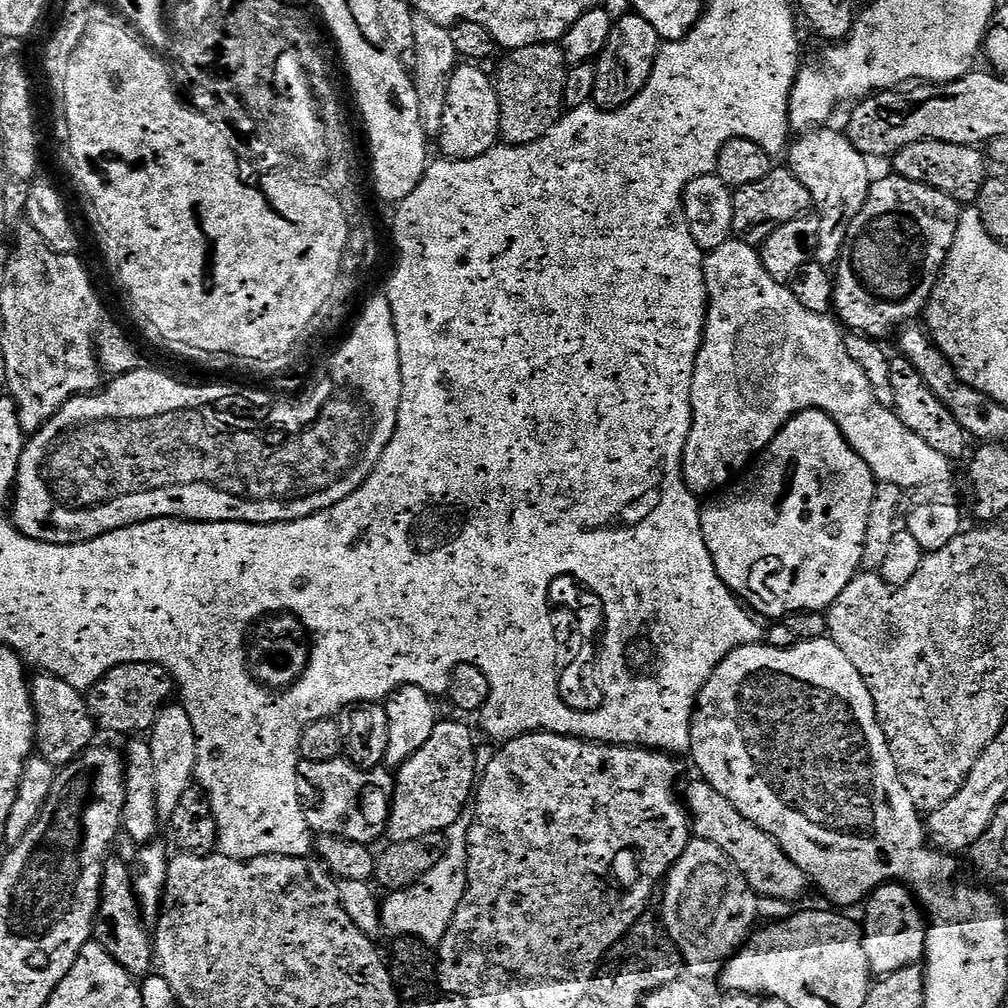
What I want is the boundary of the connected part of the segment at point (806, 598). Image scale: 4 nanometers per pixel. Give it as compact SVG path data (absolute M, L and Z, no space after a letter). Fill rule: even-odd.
M810 411L800 412L786 421L779 434L768 443L768 447L760 453L755 463L747 469L746 475L740 479L737 479L731 486L725 487L719 494L713 495L707 501L709 504L700 508L700 533L712 559L712 565L716 567L716 573L720 575L720 580L732 591L733 596L743 601L757 617L769 616L772 620L780 620L784 616L784 620L793 614L823 613L836 601L838 594L846 590L846 586L858 575L865 561L864 539L870 518L870 502L874 498L877 485L872 471L844 439L840 427L825 412Z

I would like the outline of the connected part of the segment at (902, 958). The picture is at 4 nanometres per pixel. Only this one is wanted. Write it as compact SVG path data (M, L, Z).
M898 883L881 884L863 905L862 946L866 950L868 971L873 977L889 976L894 974L894 970L902 970L924 960L928 933L926 916L918 900L916 905L915 898L908 892L911 891Z

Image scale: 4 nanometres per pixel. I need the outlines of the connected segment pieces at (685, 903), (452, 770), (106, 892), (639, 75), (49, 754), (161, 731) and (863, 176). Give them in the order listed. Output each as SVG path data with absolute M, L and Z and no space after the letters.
M701 843L700 849L685 852L682 858L668 871L664 888L664 928L667 939L680 951L680 959L683 967L688 968L697 976L695 979L708 980L721 971L722 965L728 957L733 955L751 937L756 924L756 911L759 910L761 901L755 895L736 896L732 889L732 876L734 872L731 867L710 844Z
M456 720L437 723L429 741L414 753L403 765L395 769L392 789L392 809L388 815L387 839L391 843L414 842L414 838L429 836L435 832L444 834L454 824L461 823L464 807L473 799L474 785L478 780L476 752L472 749L472 732Z
M113 854L108 857L104 863L104 877L100 887L100 910L96 913L96 922L94 925L94 936L100 945L107 950L120 965L127 970L130 975L137 978L144 978L153 971L154 968L154 940L153 937L144 930L142 914L139 910L139 904L136 901L136 891L132 886L133 869L124 860L119 860L119 855Z
M635 14L624 16L621 20L619 17L612 25L606 46L594 60L596 77L591 103L606 112L630 103L646 86L661 47L661 38L650 22Z
M48 673L36 676L29 685L32 709L35 712L36 750L44 761L59 770L91 747L96 727L88 712L85 697L76 688Z
M169 703L152 723L148 745L154 758L154 790L156 791L156 814L161 821L171 821L178 810L178 798L193 787L196 774L196 735L188 717L188 711L179 703Z
M821 126L815 130L809 130L795 137L792 149L788 152L787 167L796 176L798 182L808 191L808 199L814 205L817 213L828 211L832 204L848 202L852 205L863 203L868 195L870 187L870 175L868 176L869 161L849 143L847 137L840 131L835 132L832 126Z

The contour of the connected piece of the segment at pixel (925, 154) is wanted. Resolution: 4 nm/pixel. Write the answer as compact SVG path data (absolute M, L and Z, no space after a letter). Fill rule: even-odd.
M923 140L922 142L914 142L896 153L891 157L890 164L892 164L891 171L904 180L936 188L957 202L965 202L964 200L972 202L975 201L986 179L985 160L985 155L976 146Z

